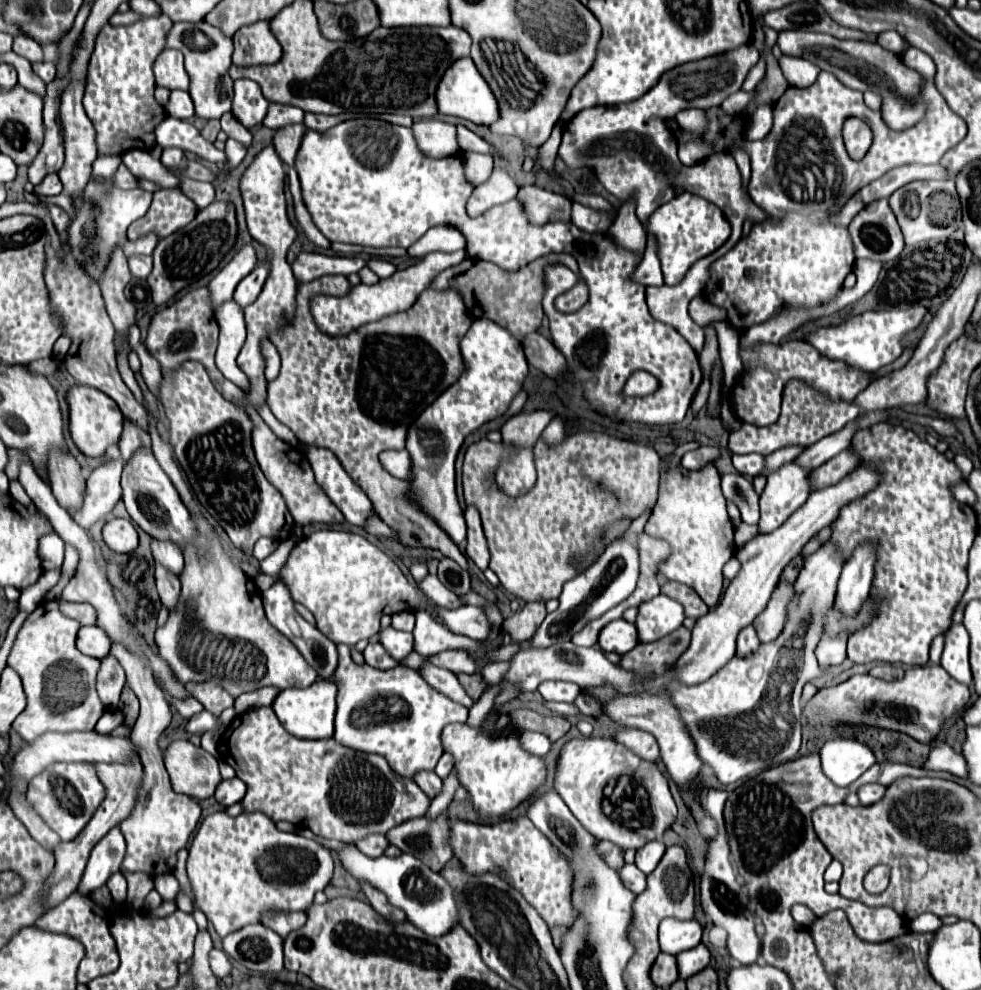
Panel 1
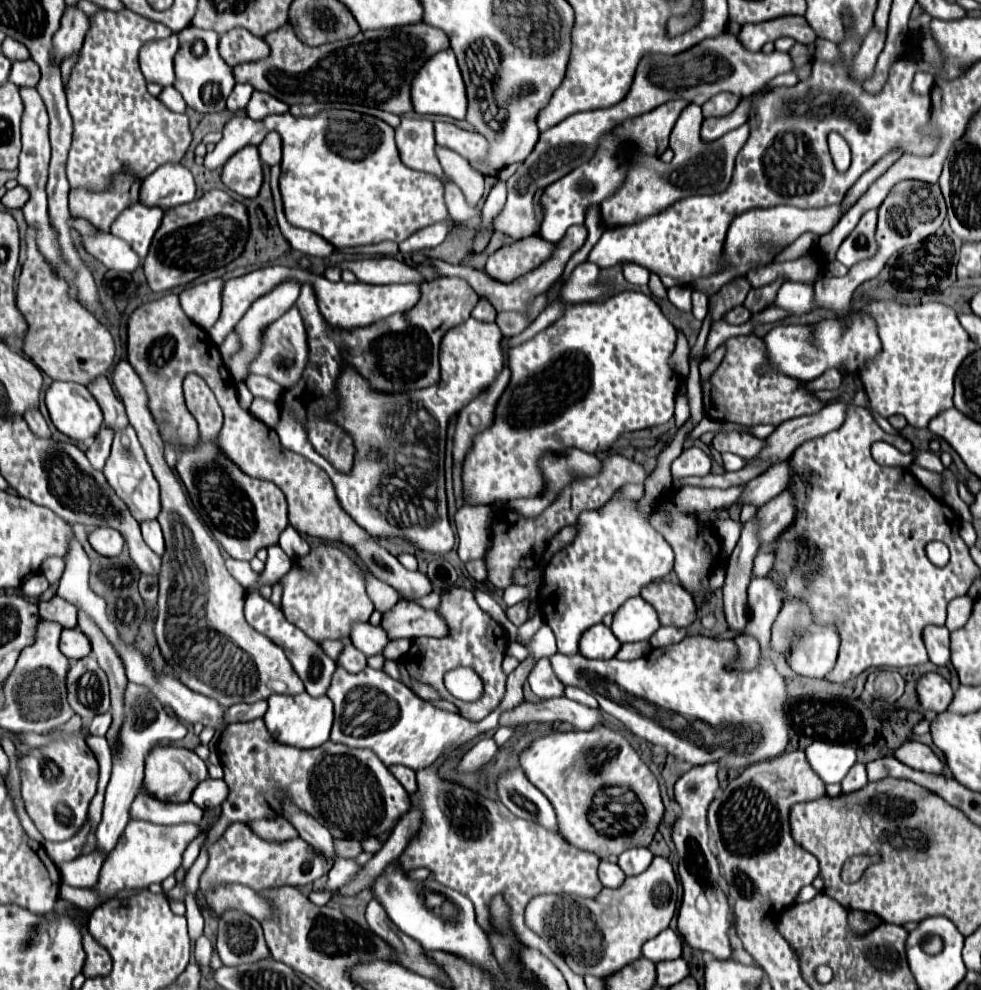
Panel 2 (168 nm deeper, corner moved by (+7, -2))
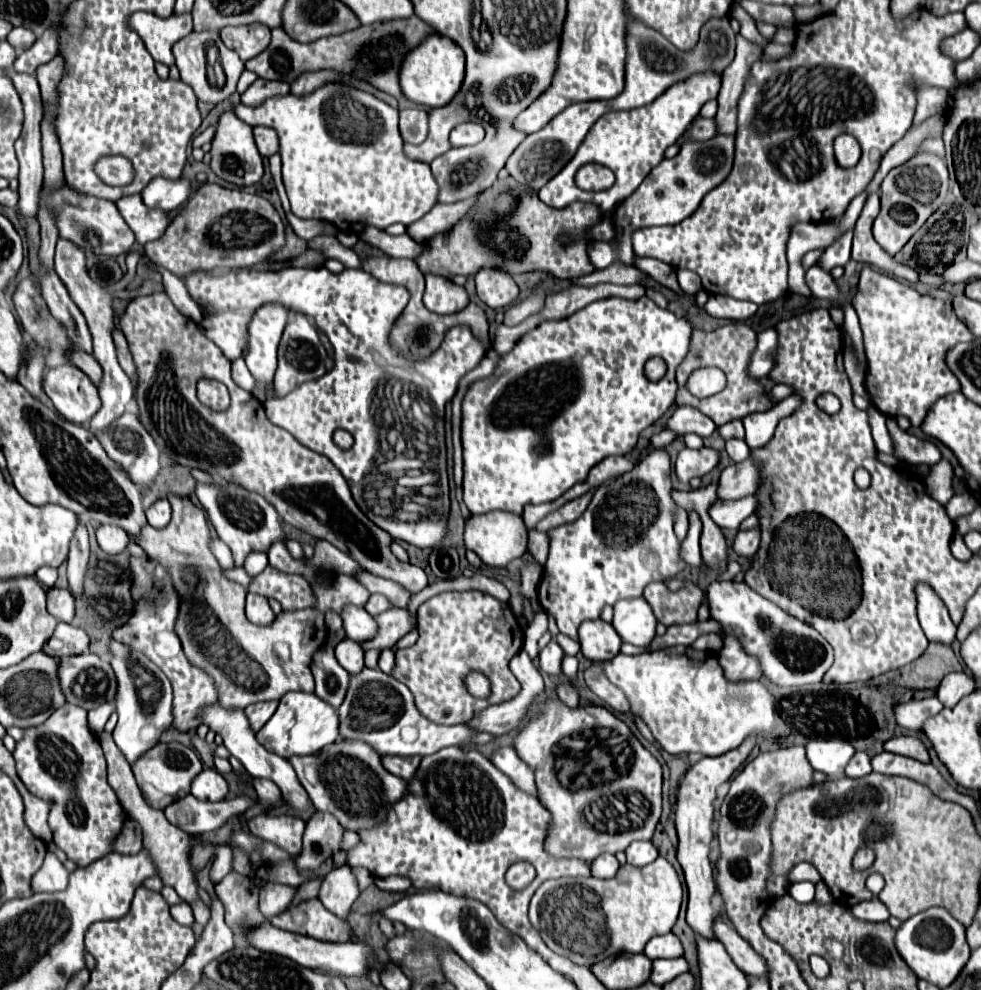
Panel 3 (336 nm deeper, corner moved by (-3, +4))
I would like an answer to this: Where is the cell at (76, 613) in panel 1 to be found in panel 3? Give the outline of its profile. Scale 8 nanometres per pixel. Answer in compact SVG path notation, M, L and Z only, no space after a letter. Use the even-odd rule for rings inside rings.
M50 588L48 590L48 610L58 622L72 622L76 614L76 602L70 590Z

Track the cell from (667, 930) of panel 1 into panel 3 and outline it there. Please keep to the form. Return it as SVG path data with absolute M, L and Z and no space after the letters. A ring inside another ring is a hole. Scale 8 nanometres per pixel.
M674 932L650 938L646 948L644 948L644 952L652 960L656 960L656 958L678 958L678 956L684 956L684 948L680 944L680 938Z

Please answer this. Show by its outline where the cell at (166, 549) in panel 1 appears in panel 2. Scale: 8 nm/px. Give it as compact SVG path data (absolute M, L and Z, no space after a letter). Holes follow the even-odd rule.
M144 520L142 526L142 536L144 536L144 542L158 554L162 556L164 554L164 538L162 538L162 530L160 530L160 524L158 520Z

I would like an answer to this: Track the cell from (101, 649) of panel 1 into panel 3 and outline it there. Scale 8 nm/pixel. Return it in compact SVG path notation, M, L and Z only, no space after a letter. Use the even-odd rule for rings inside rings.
M58 624L54 630L54 638L44 646L48 654L54 654L58 658L72 656L72 654L84 654L88 652L90 638L82 628L76 628L72 624Z

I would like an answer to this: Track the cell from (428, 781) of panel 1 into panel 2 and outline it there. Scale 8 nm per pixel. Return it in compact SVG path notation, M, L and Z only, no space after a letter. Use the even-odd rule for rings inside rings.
M396 766L396 768L388 768L390 772L392 772L392 776L396 778L396 780L400 780L400 784L404 786L404 790L408 792L408 794L414 794L416 792L416 774L414 774L414 770L410 770L410 768L404 768L404 766Z

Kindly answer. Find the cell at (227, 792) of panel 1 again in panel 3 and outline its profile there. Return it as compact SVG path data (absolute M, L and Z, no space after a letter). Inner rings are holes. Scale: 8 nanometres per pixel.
M212 768L202 770L194 782L192 782L192 796L196 796L198 800L210 800L210 802L218 802L224 800L228 794L228 782L224 780L224 776Z

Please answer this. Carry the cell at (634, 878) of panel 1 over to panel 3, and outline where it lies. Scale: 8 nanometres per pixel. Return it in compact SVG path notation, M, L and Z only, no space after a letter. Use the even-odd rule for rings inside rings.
M600 854L598 860L592 862L594 876L598 876L598 878L612 878L612 876L616 876L618 868L620 868L620 862L612 854Z

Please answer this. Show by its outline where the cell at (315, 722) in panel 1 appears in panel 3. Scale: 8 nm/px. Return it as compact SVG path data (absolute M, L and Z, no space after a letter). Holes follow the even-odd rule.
M288 692L280 698L278 710L274 716L258 730L258 742L266 746L266 750L290 758L294 754L316 754L326 744L332 744L338 738L338 710L308 692Z

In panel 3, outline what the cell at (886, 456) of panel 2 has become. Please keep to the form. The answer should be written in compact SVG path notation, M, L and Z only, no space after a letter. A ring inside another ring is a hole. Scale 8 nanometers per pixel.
M874 406L868 408L868 414L870 414L872 436L874 436L874 442L876 442L878 452L894 456L894 442L892 442L888 430L886 430L886 416L878 408L874 408Z

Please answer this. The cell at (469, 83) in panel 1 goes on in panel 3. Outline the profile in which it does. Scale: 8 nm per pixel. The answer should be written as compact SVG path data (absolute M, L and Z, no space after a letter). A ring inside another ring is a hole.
M434 34L434 38L428 38L406 58L406 66L402 66L402 92L408 100L428 106L428 108L440 108L454 100L454 96L460 92L464 82L464 50L450 38L442 34Z

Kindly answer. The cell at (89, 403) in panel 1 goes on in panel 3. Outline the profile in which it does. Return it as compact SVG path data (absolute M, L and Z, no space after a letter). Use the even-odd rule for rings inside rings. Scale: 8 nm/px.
M70 362L48 370L44 392L54 402L56 410L74 424L90 422L98 412L98 406L102 406L98 388Z

